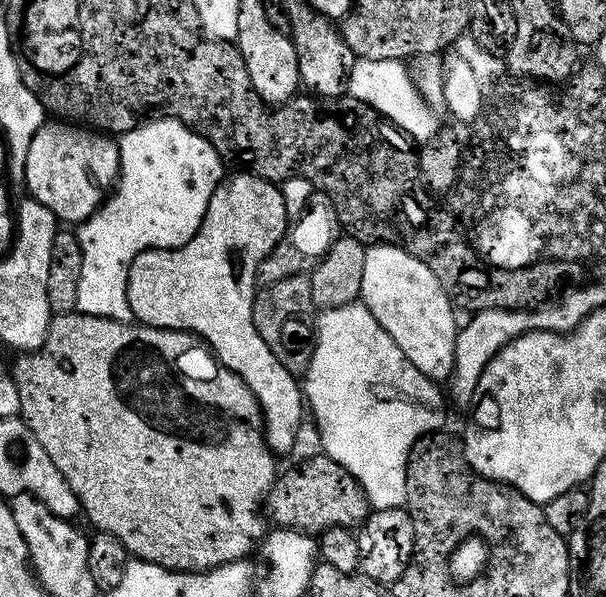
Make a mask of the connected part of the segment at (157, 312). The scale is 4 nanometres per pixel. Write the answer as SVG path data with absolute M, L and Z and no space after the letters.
M239 170L236 173L236 176L228 175L219 181L209 198L209 206L203 219L203 225L197 230L197 234L193 234L193 238L189 238L189 242L185 242L179 248L150 248L141 254L137 254L137 258L133 258L133 262L127 271L127 306L130 315L140 324L147 324L151 328L171 328L175 332L190 332L192 336L199 337L200 341L214 352L215 358L220 364L224 364L229 370L233 370L233 374L237 374L237 378L241 378L241 382L245 382L245 386L249 386L249 390L253 390L253 394L259 399L259 405L263 411L263 433L267 439L267 444L276 457L283 458L286 452L294 450L295 443L299 440L299 427L303 424L303 412L305 416L305 393L296 373L290 372L277 358L277 354L273 354L273 350L269 350L265 338L261 338L261 334L257 334L257 326L253 326L253 302L257 291L259 263L279 245L280 240L284 239L289 228L289 217L278 187L272 181L263 180L260 176L247 170Z

